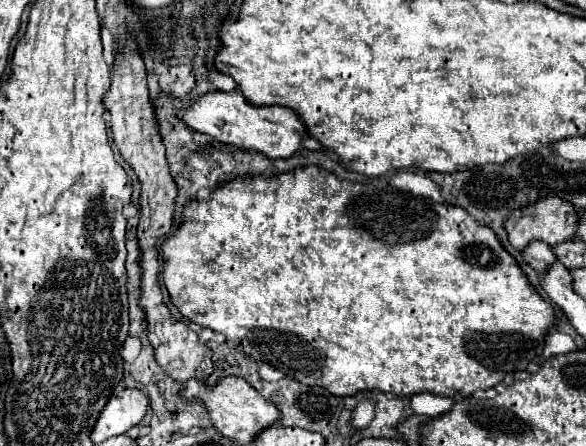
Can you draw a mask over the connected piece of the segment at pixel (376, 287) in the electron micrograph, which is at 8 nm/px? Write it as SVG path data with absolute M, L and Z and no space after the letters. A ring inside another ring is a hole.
M316 165L296 167L294 171L272 175L270 179L262 175L244 175L218 185L208 201L188 201L184 205L182 225L162 243L162 257L166 257L164 283L170 301L186 319L222 333L226 341L234 345L242 343L246 355L280 369L288 377L294 375L296 381L306 385L312 385L312 369L322 369L322 387L340 397L376 387L384 393L402 397L424 391L444 397L454 397L456 393L470 395L478 389L486 391L504 383L504 379L512 377L516 371L524 371L526 365L536 363L542 355L544 335L554 327L550 303L546 303L528 283L526 275L520 271L514 257L506 253L494 231L478 223L474 225L474 219L464 209L450 203L436 203L428 197L416 197L394 187L374 187L338 179L334 173ZM300 341L310 347L300 347Z

